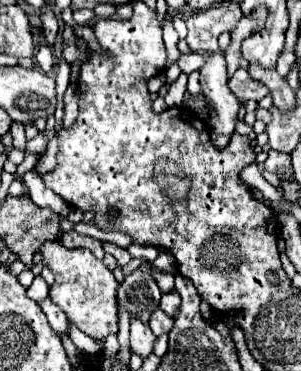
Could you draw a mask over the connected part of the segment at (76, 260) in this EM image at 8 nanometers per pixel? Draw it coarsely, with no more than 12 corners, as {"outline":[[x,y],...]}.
{"outline":[[84,248],[40,250],[52,302],[96,342],[118,334],[118,282]]}

